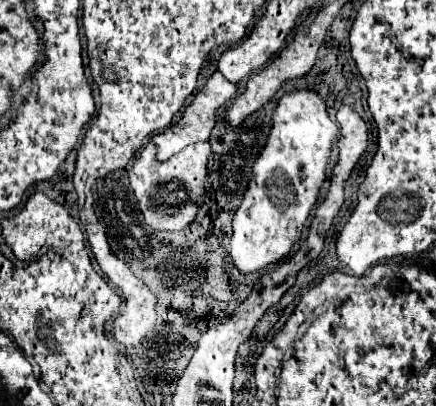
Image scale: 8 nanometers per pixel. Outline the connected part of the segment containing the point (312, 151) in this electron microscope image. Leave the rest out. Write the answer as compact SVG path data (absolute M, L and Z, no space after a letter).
M294 90L280 98L278 108L272 116L272 130L266 142L266 148L258 156L252 168L252 180L248 184L248 190L244 194L244 200L240 208L234 214L232 220L232 250L230 256L234 260L234 266L240 272L260 272L270 266L276 266L284 262L292 254L292 246L296 240L300 240L308 216L312 208L316 206L316 200L320 196L320 188L326 180L326 168L330 164L332 148L338 138L336 124L326 114L326 104L322 98L312 90Z

